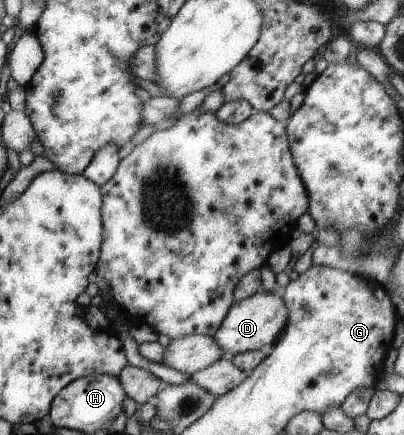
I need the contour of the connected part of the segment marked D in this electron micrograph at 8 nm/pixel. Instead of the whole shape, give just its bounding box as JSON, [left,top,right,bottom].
[213,291,288,357]

